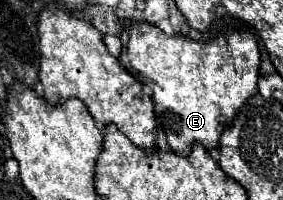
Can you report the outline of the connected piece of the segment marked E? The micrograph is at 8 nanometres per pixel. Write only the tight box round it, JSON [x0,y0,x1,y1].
[119,22,259,156]

